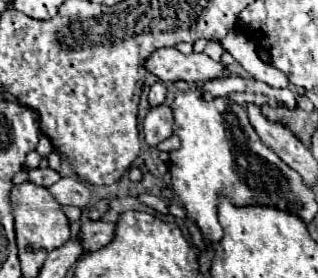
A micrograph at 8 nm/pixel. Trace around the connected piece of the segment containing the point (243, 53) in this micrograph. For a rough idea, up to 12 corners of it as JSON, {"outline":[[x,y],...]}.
{"outline":[[231,30],[221,44],[253,78],[287,88],[287,76],[265,64],[253,40]]}

